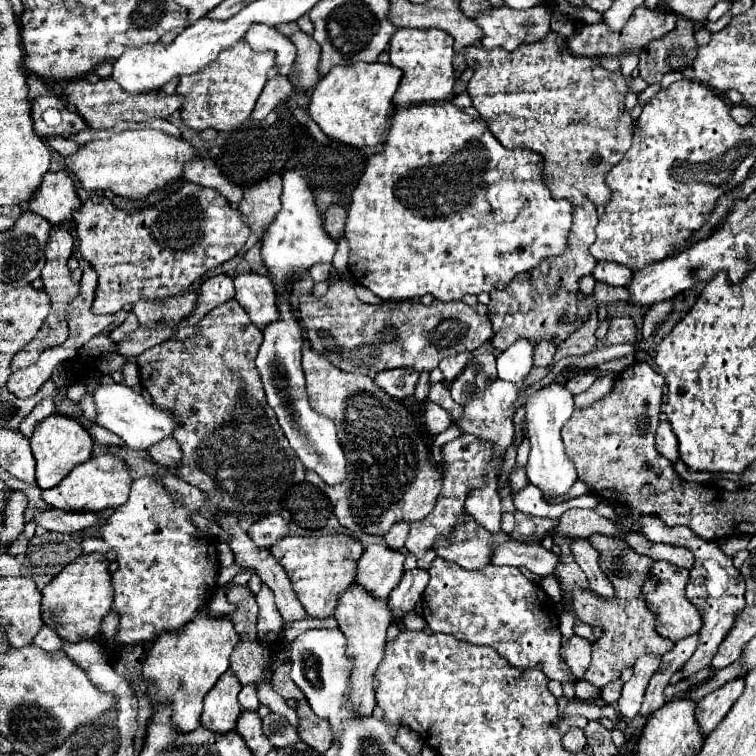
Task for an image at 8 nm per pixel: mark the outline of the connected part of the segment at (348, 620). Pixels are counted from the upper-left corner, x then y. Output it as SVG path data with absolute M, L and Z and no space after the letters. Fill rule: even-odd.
M352 585L340 599L334 613L340 631L348 641L348 655L354 659L354 671L350 677L350 699L360 707L362 713L372 713L376 707L374 699L374 673L384 657L386 647L386 629L390 627L390 609L386 601L372 597L366 589Z

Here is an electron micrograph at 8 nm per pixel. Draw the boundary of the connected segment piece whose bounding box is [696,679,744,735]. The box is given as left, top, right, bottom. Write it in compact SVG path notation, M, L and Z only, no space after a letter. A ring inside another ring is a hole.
M734 679L698 701L696 719L704 735L712 733L716 725L726 717L726 713L732 709L736 699L740 697L742 689L744 689L744 679Z

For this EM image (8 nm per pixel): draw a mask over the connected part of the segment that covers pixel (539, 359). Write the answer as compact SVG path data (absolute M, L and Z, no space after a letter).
M542 341L534 347L534 365L536 367L548 367L552 357L554 357L556 347L550 341Z

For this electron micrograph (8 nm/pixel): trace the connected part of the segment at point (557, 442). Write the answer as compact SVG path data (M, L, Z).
M552 383L538 391L528 389L526 431L528 431L528 439L532 443L528 465L526 465L528 481L532 485L536 485L542 493L552 493L554 497L564 497L568 493L568 489L574 485L574 481L578 479L574 463L566 455L562 437L560 437L560 429L562 429L564 421L570 419L572 411L574 411L574 399L564 385Z

